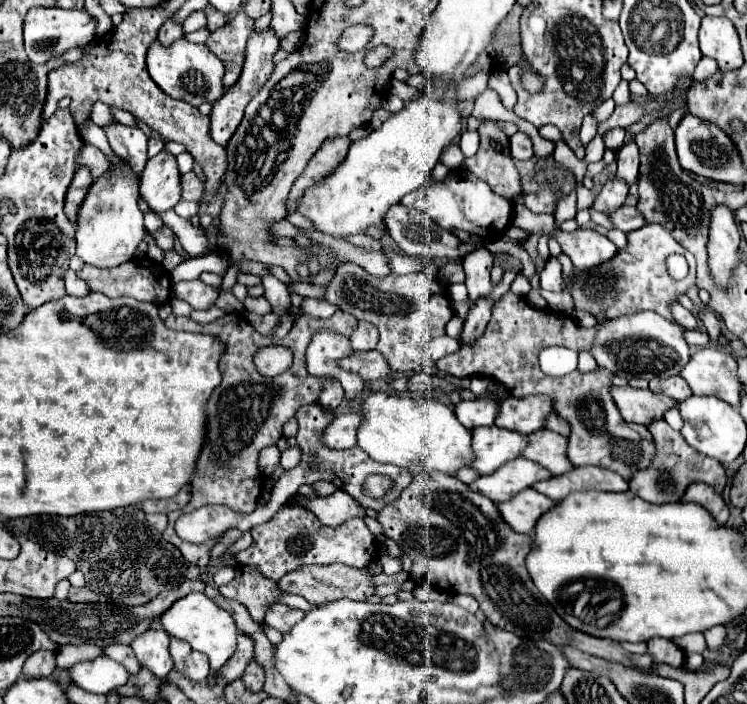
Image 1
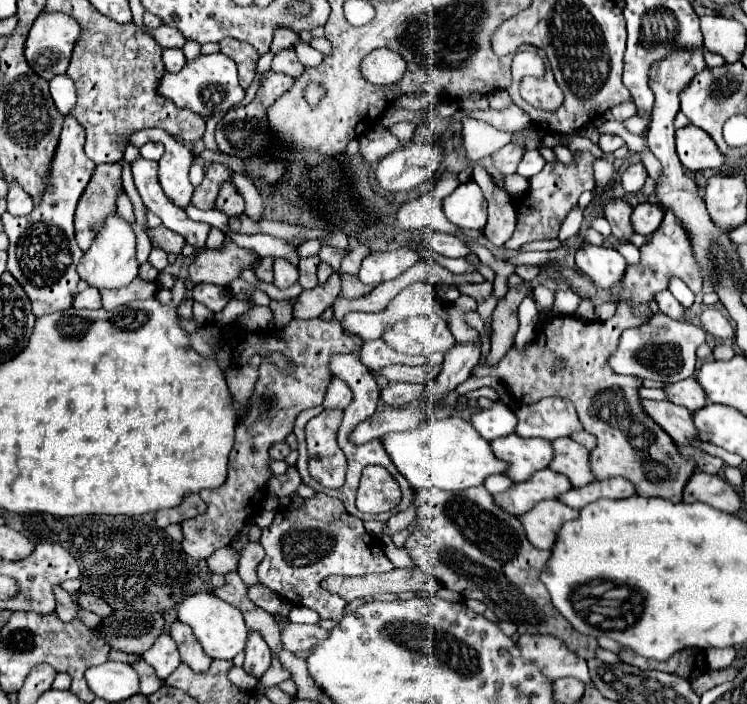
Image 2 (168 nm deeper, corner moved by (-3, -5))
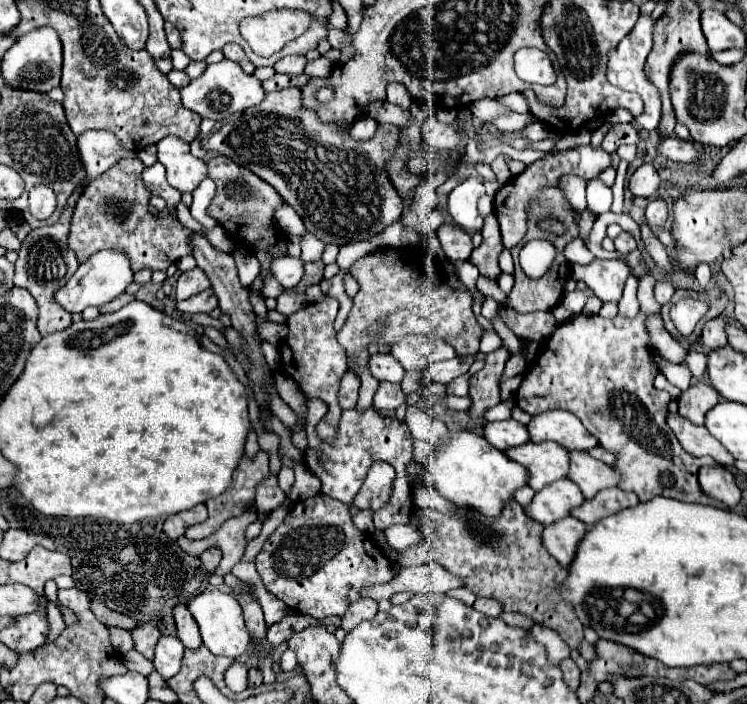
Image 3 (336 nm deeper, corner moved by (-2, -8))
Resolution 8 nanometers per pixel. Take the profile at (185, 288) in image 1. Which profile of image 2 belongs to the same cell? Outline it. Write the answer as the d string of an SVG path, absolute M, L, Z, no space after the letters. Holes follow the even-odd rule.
M195 284L193 300L205 304L211 312L221 312L225 304L231 300L229 288L217 284Z

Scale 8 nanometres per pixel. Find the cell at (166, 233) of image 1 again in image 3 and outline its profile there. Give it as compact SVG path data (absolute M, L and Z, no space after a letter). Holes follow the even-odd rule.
M126 159L114 165L114 169L102 173L102 177L92 179L90 185L84 187L74 207L68 235L68 247L76 253L80 263L102 249L114 249L128 255L132 271L166 271L184 255L192 255L192 231L184 225L180 229L180 221L176 217L156 217L148 211L152 193L142 181L142 171L144 163L140 159Z

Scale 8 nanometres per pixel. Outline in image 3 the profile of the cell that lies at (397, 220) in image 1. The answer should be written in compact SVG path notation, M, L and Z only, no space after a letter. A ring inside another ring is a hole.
M454 223L440 225L438 237L440 237L442 249L444 249L448 259L462 259L462 261L466 261L470 257L472 249L474 249L470 233L464 231L462 227L454 225Z

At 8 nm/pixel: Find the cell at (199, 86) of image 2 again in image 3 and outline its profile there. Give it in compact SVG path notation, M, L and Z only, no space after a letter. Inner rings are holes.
M222 59L220 63L208 65L204 75L192 81L188 87L184 87L180 93L182 93L182 105L186 109L214 121L224 121L234 113L242 113L244 109L258 105L266 97L262 83L254 75L246 75L240 69L240 65L236 65L230 59Z

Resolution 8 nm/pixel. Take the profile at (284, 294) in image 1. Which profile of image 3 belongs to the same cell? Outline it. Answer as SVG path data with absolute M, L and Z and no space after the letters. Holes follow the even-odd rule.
M282 257L282 259L274 259L272 267L272 275L280 281L280 285L284 289L292 289L300 283L302 275L304 275L304 265L300 259L294 257Z

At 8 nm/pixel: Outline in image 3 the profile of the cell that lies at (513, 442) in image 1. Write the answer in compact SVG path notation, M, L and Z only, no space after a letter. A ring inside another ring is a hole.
M530 441L526 445L508 449L506 455L530 471L528 485L534 491L540 491L552 481L564 479L570 469L570 451L552 441L544 443Z

